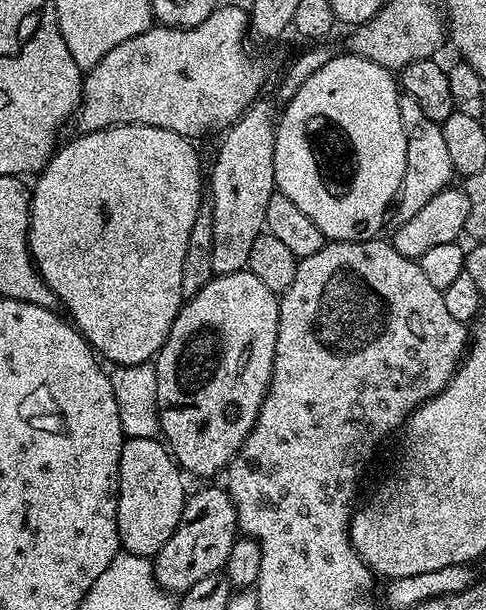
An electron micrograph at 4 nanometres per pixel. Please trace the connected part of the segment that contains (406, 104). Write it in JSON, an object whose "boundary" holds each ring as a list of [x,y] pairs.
{"boundary":[[[402,94],[399,101],[399,117],[403,121],[403,133],[407,137],[407,165],[403,169],[401,189],[397,192],[395,215],[397,211],[398,224],[411,221],[435,193],[454,182],[455,172],[451,165],[451,152],[447,150],[447,141],[443,137],[440,123],[431,121],[427,113],[415,101],[415,97]]]}

